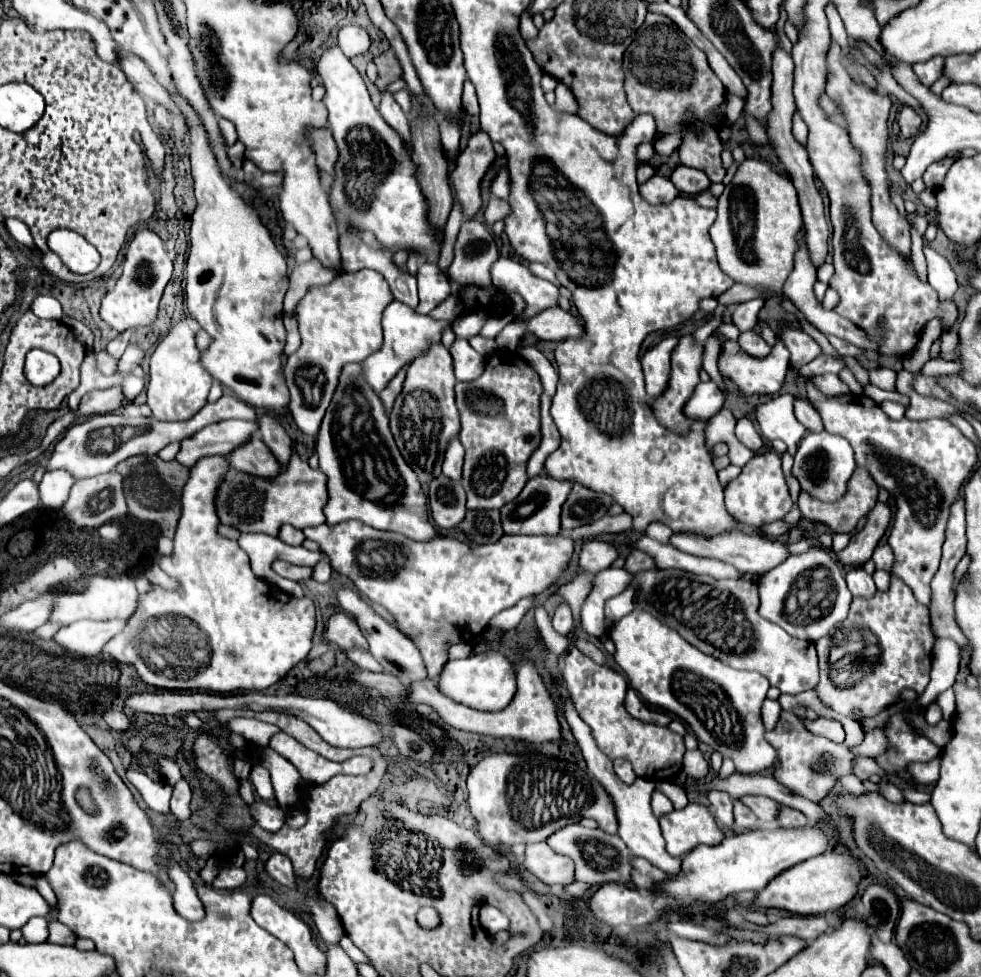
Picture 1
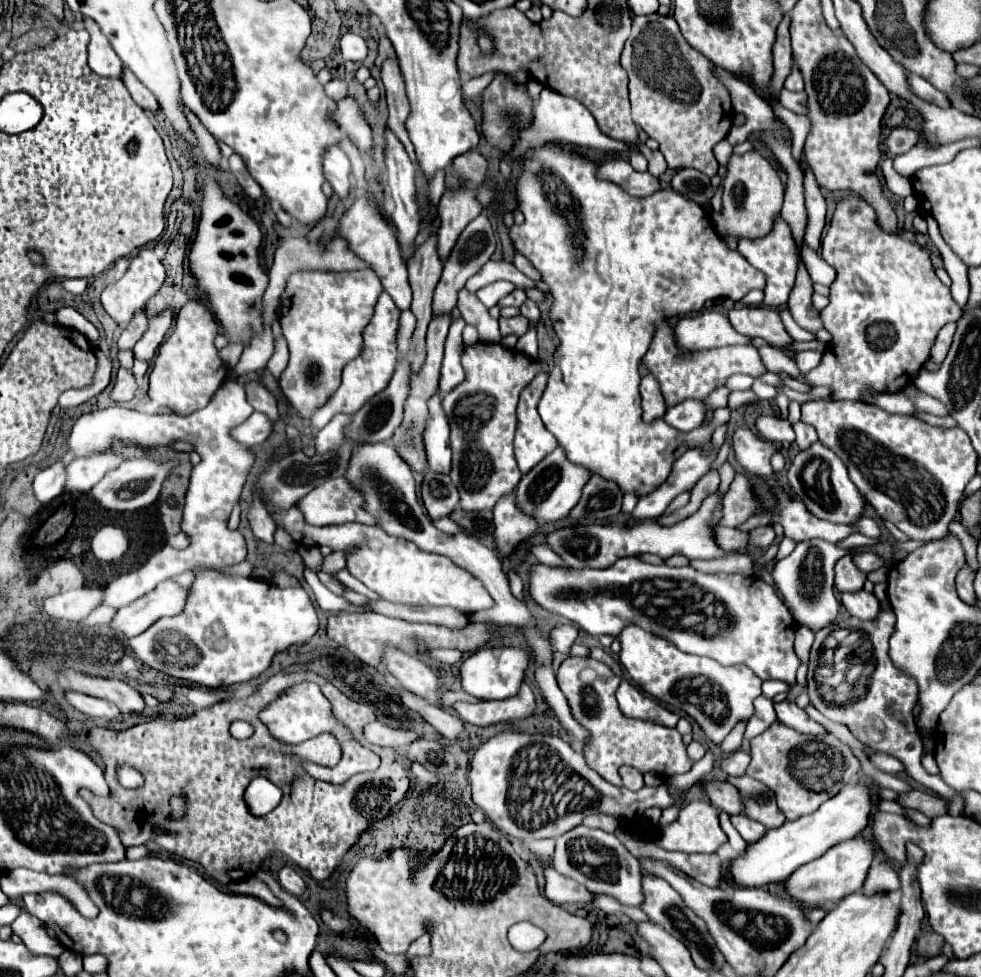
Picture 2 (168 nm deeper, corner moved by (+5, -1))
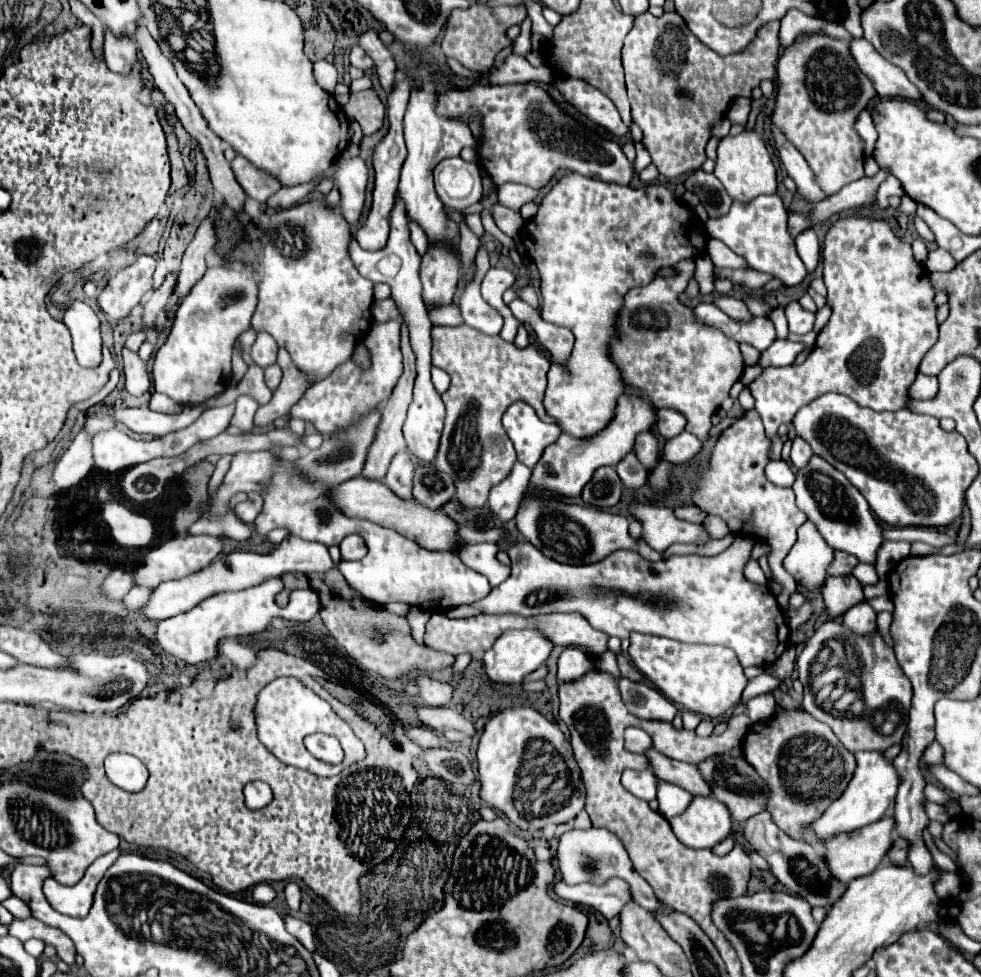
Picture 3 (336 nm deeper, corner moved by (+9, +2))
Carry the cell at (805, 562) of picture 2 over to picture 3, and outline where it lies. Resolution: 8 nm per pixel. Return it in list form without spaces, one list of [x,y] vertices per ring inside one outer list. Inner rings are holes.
[[[812,522],[798,528],[798,540],[784,558],[784,568],[794,576],[796,584],[806,592],[822,588],[826,568],[834,560],[834,548],[822,540],[822,534]]]

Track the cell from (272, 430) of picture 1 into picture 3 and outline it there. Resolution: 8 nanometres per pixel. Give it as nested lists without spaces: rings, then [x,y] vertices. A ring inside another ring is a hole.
[[[250,366],[248,372],[244,374],[244,378],[238,382],[238,394],[246,394],[250,398],[254,398],[258,404],[266,404],[272,398],[270,388],[264,382],[264,370],[260,366]]]

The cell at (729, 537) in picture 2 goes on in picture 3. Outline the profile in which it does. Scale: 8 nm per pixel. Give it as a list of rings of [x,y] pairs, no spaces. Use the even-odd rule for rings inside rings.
[[[632,504],[630,512],[644,526],[644,540],[658,552],[664,552],[670,544],[704,544],[710,540],[704,524],[692,524],[674,516],[670,508],[656,508],[648,504]]]

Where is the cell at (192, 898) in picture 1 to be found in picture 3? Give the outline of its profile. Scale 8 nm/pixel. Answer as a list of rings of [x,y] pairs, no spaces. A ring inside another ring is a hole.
[[[118,847],[114,852],[98,858],[86,870],[84,878],[74,886],[64,886],[64,884],[56,882],[54,878],[46,878],[44,880],[44,896],[48,898],[50,906],[54,910],[58,910],[60,914],[74,916],[74,918],[84,918],[88,914],[90,906],[92,906],[92,896],[94,896],[98,880],[102,880],[106,868],[114,864],[114,860],[120,856],[120,853]]]

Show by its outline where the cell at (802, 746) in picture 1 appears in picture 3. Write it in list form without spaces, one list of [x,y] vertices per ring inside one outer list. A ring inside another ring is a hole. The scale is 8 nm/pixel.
[[[788,710],[766,722],[754,724],[742,744],[742,754],[772,790],[768,812],[778,828],[796,840],[808,840],[816,846],[816,836],[802,832],[802,826],[816,820],[826,804],[842,794],[856,768],[854,756],[834,736],[830,726],[814,720],[808,712]]]

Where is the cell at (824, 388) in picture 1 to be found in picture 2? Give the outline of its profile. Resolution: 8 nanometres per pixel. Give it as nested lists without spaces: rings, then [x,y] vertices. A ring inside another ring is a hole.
[[[848,197],[848,199],[844,199],[844,201],[836,207],[836,211],[834,211],[834,217],[832,217],[832,223],[830,223],[830,227],[828,227],[828,233],[826,233],[826,237],[822,239],[820,255],[822,255],[822,259],[824,259],[828,265],[832,265],[832,267],[836,269],[836,279],[834,279],[834,283],[830,285],[830,303],[820,311],[824,329],[832,335],[832,339],[830,339],[830,343],[826,345],[826,351],[824,351],[824,355],[822,355],[820,365],[818,365],[816,369],[808,371],[808,373],[802,373],[802,375],[798,377],[798,381],[804,383],[804,385],[808,385],[808,387],[824,385],[824,387],[830,389],[830,397],[832,397],[832,399],[850,399],[850,401],[866,401],[866,399],[864,399],[866,395],[872,397],[872,399],[876,399],[876,397],[882,395],[882,393],[898,393],[898,391],[902,391],[906,385],[914,383],[914,379],[918,377],[920,369],[922,369],[924,363],[930,359],[930,349],[932,349],[932,345],[934,345],[934,341],[936,341],[938,331],[940,331],[946,323],[958,321],[958,319],[962,317],[962,309],[960,309],[960,307],[956,305],[956,301],[952,299],[950,289],[948,289],[946,285],[942,285],[940,279],[936,277],[934,267],[932,267],[932,263],[930,263],[928,251],[926,251],[924,247],[920,247],[918,243],[914,243],[914,241],[902,239],[898,233],[888,233],[888,231],[884,231],[884,229],[878,225],[876,211],[874,211],[866,201],[862,201],[862,199],[858,199],[858,197]]]

